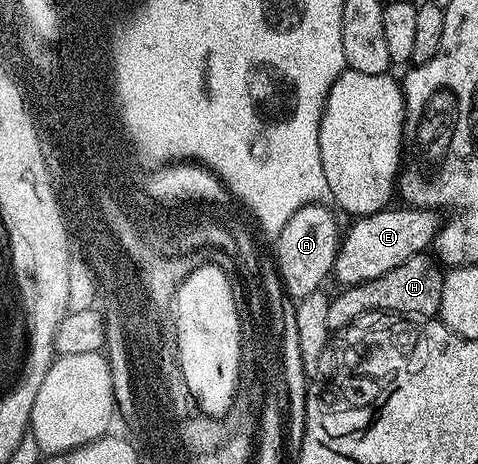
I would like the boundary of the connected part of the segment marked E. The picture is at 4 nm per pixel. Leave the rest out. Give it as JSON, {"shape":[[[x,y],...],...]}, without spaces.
{"shape":[[[393,205],[384,211],[354,218],[341,240],[332,278],[338,279],[342,288],[353,287],[356,283],[381,277],[395,269],[395,265],[403,265],[403,261],[428,252],[439,230],[437,215],[436,210],[428,207]]]}

